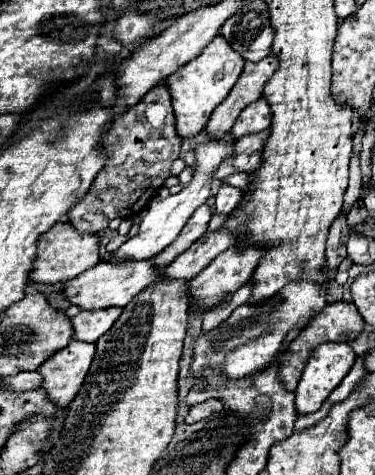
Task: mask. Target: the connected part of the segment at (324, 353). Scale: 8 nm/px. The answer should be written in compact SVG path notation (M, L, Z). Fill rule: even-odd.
M348 343L318 345L312 351L302 379L296 387L296 411L300 415L318 411L326 397L348 375L354 359L356 353Z

